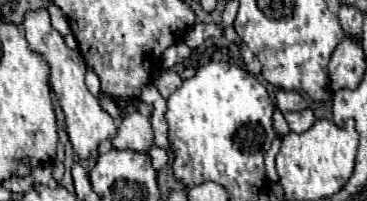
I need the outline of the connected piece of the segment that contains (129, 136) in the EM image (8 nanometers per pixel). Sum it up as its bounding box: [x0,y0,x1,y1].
[111,111,153,153]

